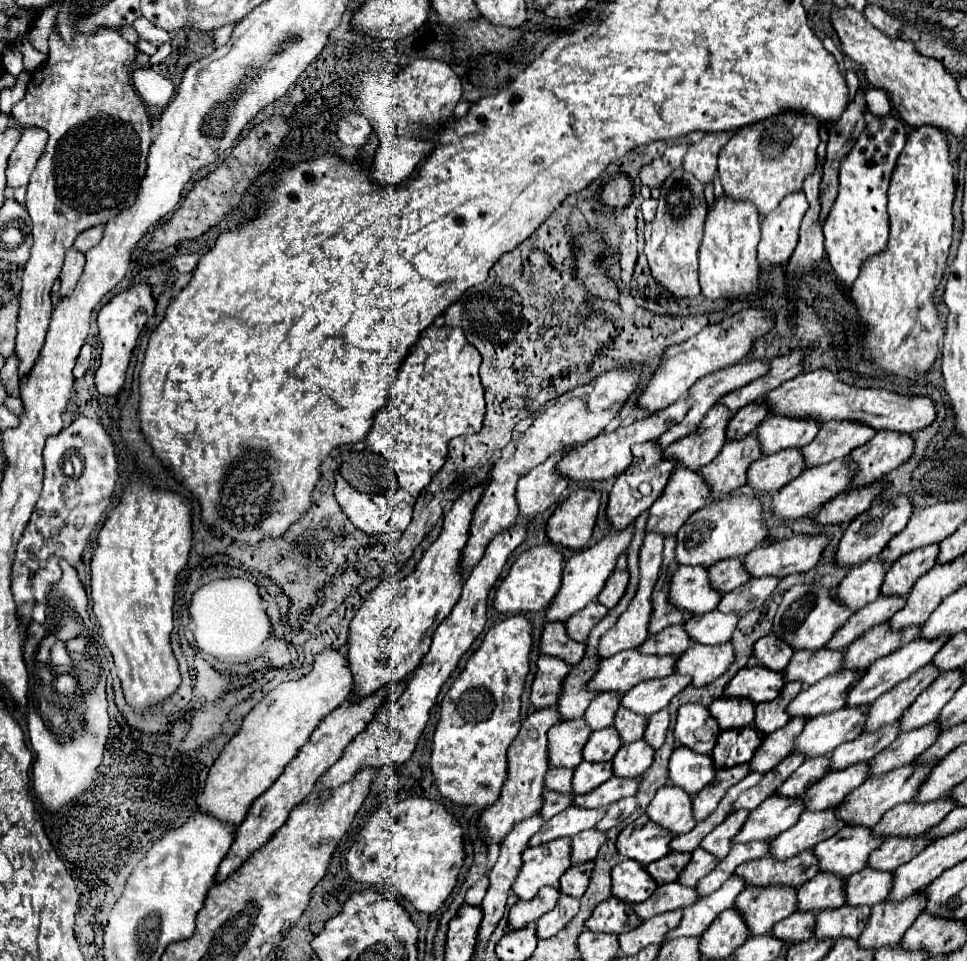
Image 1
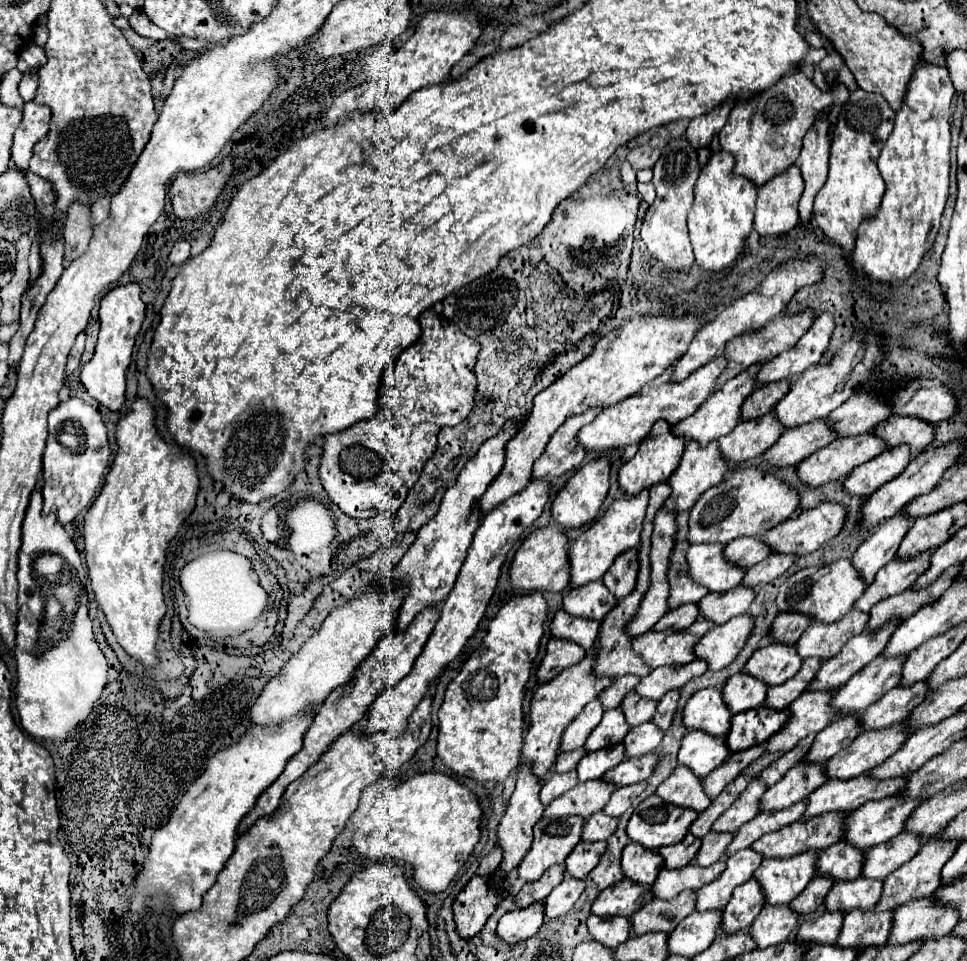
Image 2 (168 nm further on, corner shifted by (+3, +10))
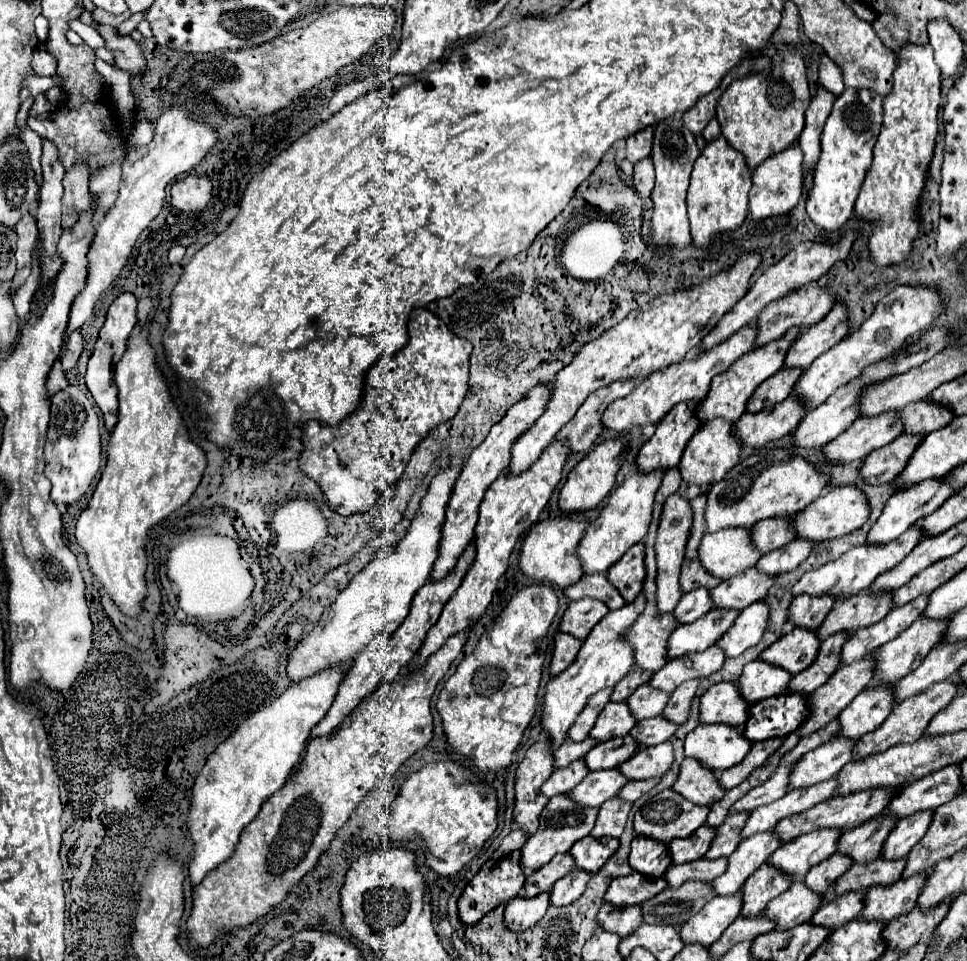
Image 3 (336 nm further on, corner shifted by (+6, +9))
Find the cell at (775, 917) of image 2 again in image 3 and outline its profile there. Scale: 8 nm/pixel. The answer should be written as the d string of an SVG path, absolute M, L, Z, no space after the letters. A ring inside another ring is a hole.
M805 883L791 885L785 893L769 901L763 915L777 925L775 931L785 931L801 923L807 923L809 917L813 917L819 899L821 897L811 889L807 889Z

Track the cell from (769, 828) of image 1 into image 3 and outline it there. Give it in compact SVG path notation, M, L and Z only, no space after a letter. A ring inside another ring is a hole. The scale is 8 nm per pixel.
M831 739L803 755L789 773L789 789L811 787L827 781L829 777L835 777L835 773L853 759L853 745L855 741L849 739Z

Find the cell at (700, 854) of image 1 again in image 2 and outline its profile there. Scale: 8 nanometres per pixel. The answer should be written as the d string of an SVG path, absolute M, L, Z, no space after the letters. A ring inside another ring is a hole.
M710 832L710 834L706 834L702 838L702 846L700 846L698 854L696 854L696 864L710 866L710 864L714 864L718 860L728 858L726 848L732 842L732 838L734 838L734 834L730 834L730 832L722 832L722 834Z

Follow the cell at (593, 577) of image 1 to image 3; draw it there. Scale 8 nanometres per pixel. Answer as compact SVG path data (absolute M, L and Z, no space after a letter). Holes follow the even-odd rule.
M653 471L647 475L633 473L615 491L611 491L607 505L601 509L599 517L589 523L581 543L577 547L577 555L581 559L583 573L589 573L589 575L605 573L613 563L617 563L625 555L625 551L629 547L633 547L647 535L653 499L655 499L657 487L661 485L661 477L663 477L663 471Z

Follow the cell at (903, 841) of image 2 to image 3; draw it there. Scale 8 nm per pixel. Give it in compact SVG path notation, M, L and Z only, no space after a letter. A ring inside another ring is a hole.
M921 811L913 817L907 817L905 821L899 821L895 829L889 833L887 841L883 843L881 859L885 861L897 861L909 855L909 851L923 839L925 829L929 827L933 811Z

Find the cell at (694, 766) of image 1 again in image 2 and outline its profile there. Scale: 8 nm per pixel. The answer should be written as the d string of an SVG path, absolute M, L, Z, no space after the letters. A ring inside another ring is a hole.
M690 730L682 738L678 762L696 772L696 776L704 778L712 770L716 770L728 756L728 744L722 736L718 738L704 730Z

